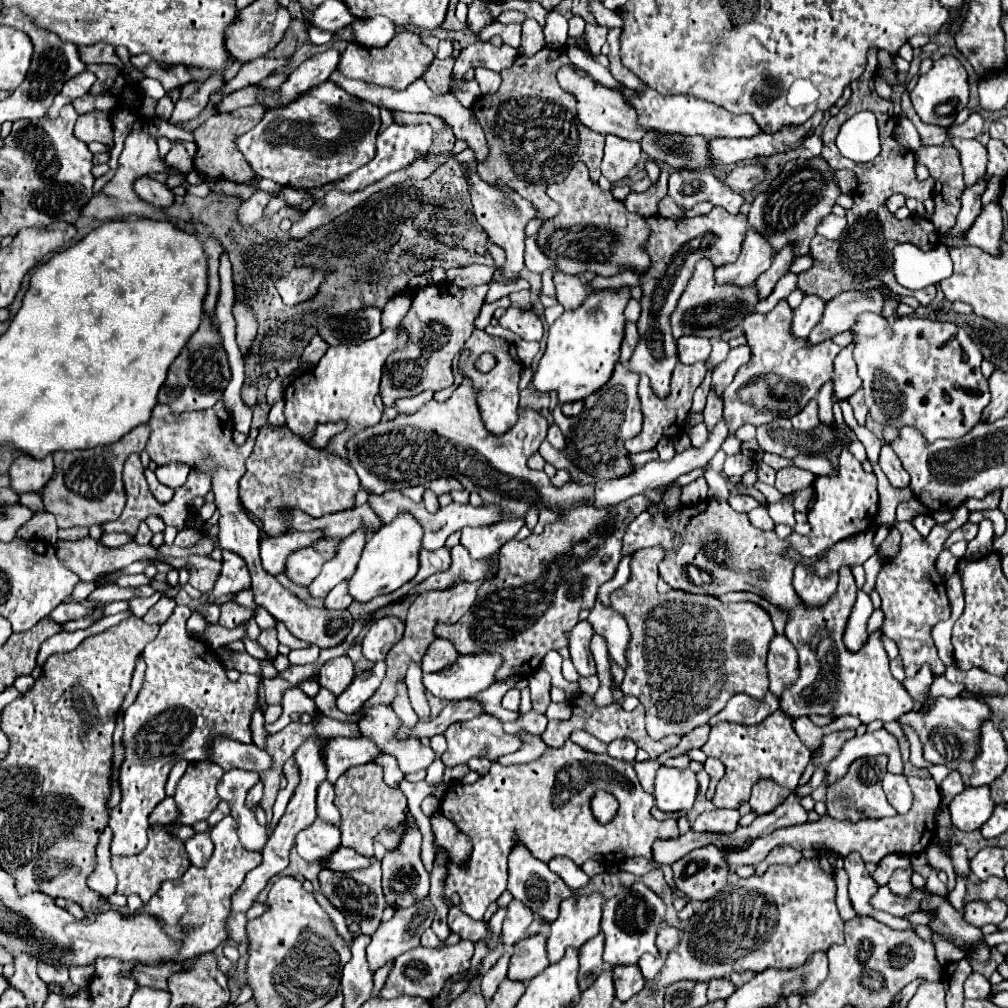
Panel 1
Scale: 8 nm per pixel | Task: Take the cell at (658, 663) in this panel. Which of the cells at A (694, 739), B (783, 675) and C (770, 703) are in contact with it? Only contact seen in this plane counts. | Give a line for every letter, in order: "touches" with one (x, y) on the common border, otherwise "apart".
A: touches (693, 728)
B: touches (766, 663)
C: touches (737, 694)

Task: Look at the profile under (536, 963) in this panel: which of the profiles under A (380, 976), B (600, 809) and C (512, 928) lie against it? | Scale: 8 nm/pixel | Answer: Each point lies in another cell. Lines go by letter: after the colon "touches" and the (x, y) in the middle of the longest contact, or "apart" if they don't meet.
A: apart
B: apart
C: touches (518, 941)

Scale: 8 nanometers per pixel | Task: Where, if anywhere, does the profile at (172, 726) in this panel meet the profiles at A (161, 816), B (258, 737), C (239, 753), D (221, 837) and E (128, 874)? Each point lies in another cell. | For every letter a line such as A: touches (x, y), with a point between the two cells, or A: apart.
A: touches (153, 810)
B: touches (249, 723)
C: touches (225, 738)
D: apart
E: touches (140, 851)

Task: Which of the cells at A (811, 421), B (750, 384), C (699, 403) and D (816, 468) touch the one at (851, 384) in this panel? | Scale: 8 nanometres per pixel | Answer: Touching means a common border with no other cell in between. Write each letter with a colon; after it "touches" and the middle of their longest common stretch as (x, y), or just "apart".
A: apart
B: touches (833, 364)
C: apart
D: apart

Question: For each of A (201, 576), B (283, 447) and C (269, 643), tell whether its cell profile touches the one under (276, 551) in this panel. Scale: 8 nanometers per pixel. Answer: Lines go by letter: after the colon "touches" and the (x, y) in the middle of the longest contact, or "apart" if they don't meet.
A: apart
B: touches (277, 535)
C: apart

